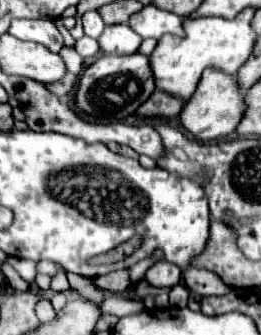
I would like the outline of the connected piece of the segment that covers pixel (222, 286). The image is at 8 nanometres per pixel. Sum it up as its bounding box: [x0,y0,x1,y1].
[183,268,233,296]

